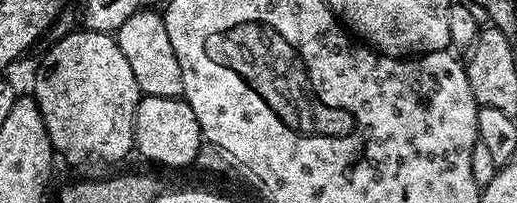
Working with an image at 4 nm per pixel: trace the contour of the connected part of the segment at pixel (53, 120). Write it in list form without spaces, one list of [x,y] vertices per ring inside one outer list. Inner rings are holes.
[[[79,28],[76,34],[67,34],[47,55],[43,58],[43,63],[39,66],[39,75],[35,78],[35,91],[33,91],[35,103],[39,105],[41,116],[45,120],[45,128],[49,132],[49,140],[56,151],[59,150],[67,158],[72,158],[75,162],[83,162],[86,158],[112,158],[119,162],[127,153],[135,150],[135,113],[139,107],[140,92],[137,79],[133,77],[133,68],[129,68],[129,60],[121,53],[118,41],[112,35],[102,34],[96,30]]]

